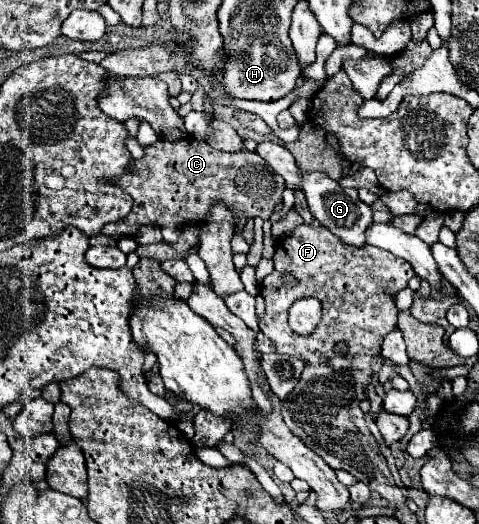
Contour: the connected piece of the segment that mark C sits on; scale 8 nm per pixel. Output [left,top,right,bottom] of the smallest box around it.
[102,138,286,238]

